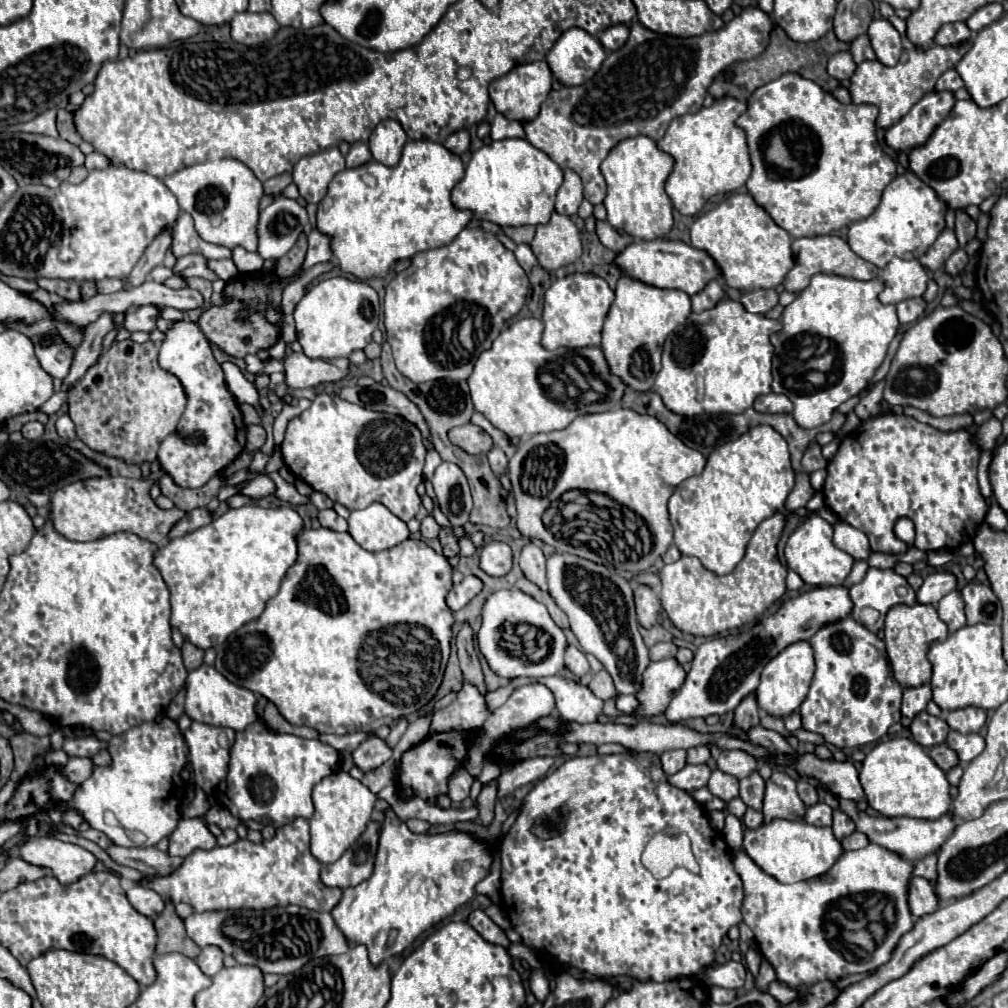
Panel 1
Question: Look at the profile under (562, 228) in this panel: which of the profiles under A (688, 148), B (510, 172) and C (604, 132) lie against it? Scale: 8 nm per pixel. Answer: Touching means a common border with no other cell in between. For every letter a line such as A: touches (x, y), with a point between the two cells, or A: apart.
A: apart
B: touches (547, 221)
C: apart

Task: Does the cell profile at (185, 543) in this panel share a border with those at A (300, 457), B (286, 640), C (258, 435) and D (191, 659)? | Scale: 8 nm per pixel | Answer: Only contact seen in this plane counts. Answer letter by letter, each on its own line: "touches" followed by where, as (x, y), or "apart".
A: apart
B: touches (270, 598)
C: apart
D: touches (195, 644)

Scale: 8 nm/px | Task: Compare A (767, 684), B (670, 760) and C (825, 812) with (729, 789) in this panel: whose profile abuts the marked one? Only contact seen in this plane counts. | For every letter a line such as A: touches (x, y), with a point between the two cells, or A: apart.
A: apart
B: apart
C: apart

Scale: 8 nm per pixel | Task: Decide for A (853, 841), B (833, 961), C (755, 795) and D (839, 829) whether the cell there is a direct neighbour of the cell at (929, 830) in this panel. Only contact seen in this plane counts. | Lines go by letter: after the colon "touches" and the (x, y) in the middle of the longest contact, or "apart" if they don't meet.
A: touches (863, 834)
B: touches (891, 851)
C: apart
D: touches (850, 817)

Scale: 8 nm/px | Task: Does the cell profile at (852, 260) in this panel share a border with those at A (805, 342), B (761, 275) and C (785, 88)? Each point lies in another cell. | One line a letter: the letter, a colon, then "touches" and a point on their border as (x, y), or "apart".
A: touches (836, 274)
B: touches (793, 263)
C: touches (815, 236)

